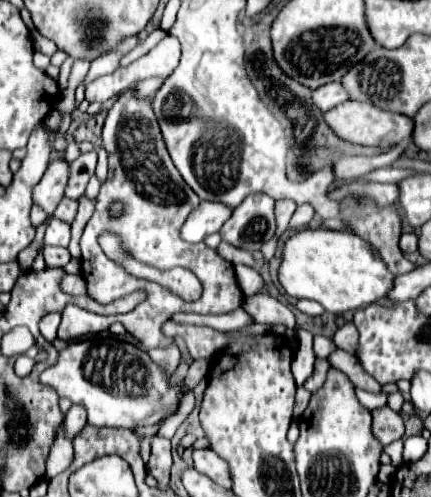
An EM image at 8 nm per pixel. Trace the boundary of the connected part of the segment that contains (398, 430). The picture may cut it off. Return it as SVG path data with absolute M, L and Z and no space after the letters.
M381 407L373 411L373 433L375 437L383 443L389 445L397 439L403 437L405 427L403 427L403 419L399 413L395 413L389 407Z

